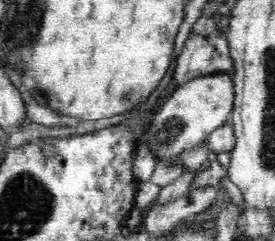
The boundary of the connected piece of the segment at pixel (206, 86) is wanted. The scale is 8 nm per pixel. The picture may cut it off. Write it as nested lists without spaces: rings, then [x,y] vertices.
[[[205,75],[191,79],[189,83],[177,87],[169,99],[159,107],[157,113],[151,115],[147,131],[145,131],[145,145],[149,147],[155,163],[177,161],[185,151],[199,147],[207,137],[217,131],[219,127],[227,127],[231,113],[235,109],[235,85],[231,75]]]

